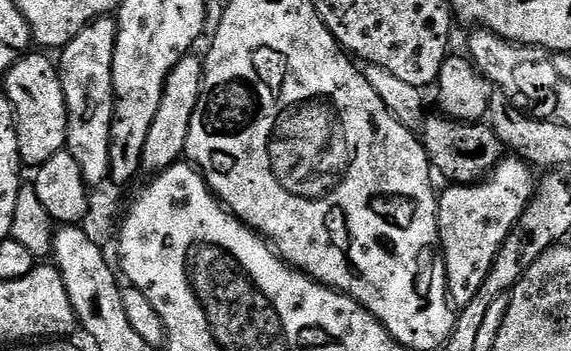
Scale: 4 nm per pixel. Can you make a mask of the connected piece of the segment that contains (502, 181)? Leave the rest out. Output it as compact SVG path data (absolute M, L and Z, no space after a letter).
M511 154L499 161L486 177L473 184L451 184L442 189L439 202L439 242L443 253L443 265L447 271L447 295L452 305L462 306L473 302L477 290L485 282L505 238L514 230L515 223L527 208L527 203L535 197L537 176L526 160Z

